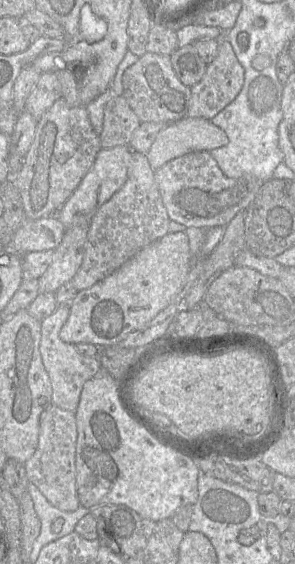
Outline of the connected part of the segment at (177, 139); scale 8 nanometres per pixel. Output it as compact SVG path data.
M185 117L168 124L157 134L146 157L155 171L189 152L210 151L228 142L226 133L211 120Z

